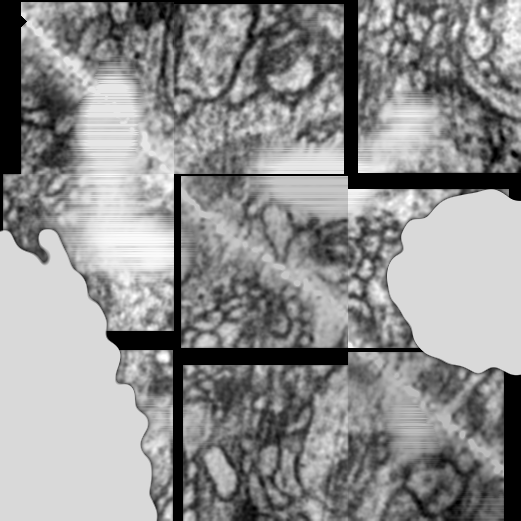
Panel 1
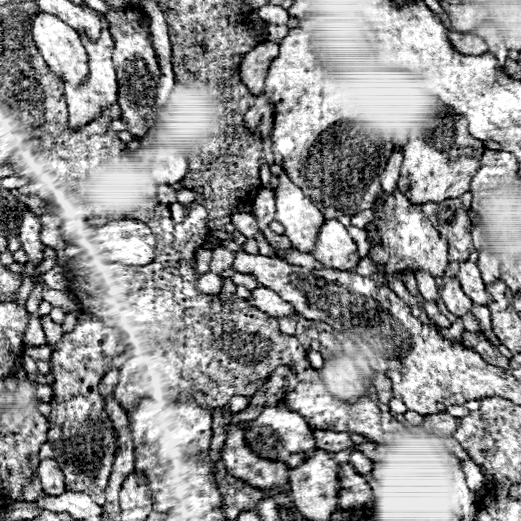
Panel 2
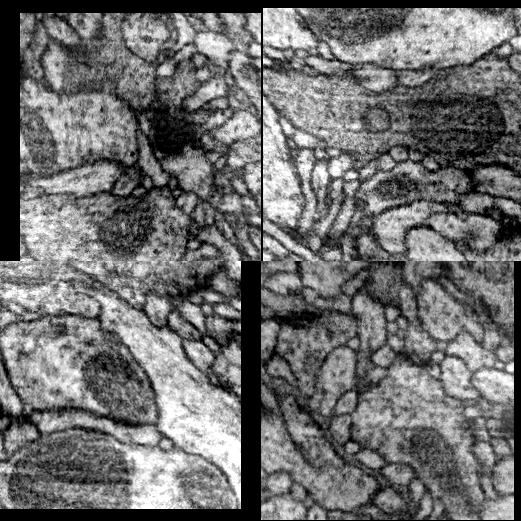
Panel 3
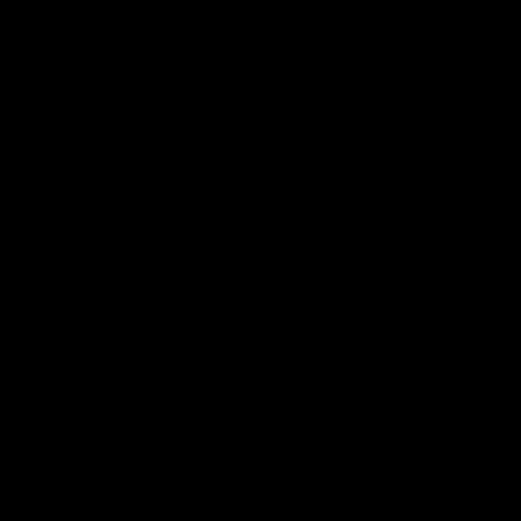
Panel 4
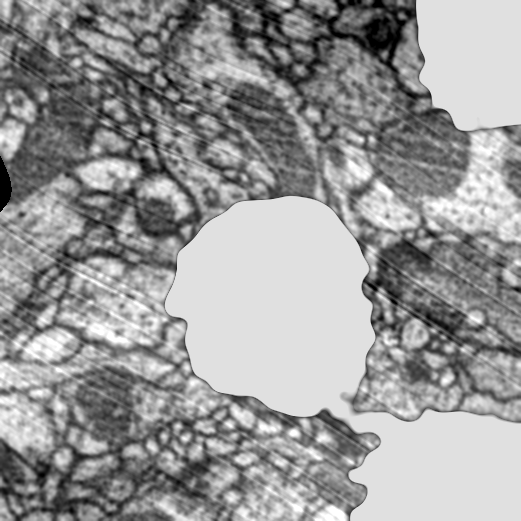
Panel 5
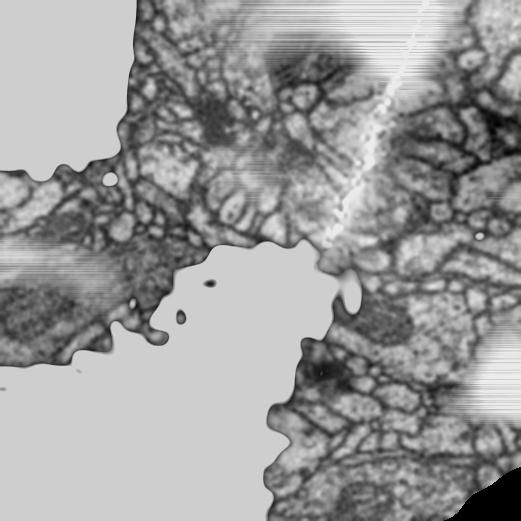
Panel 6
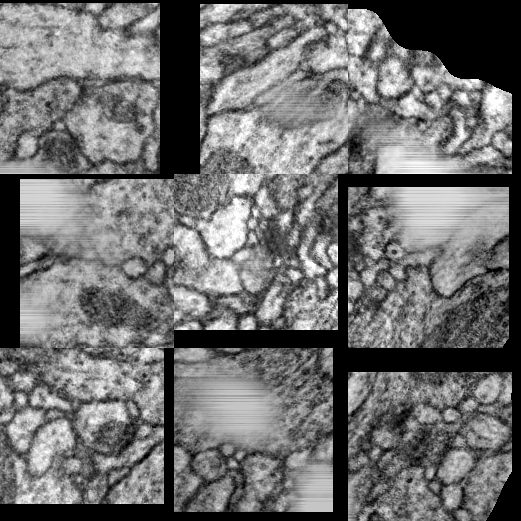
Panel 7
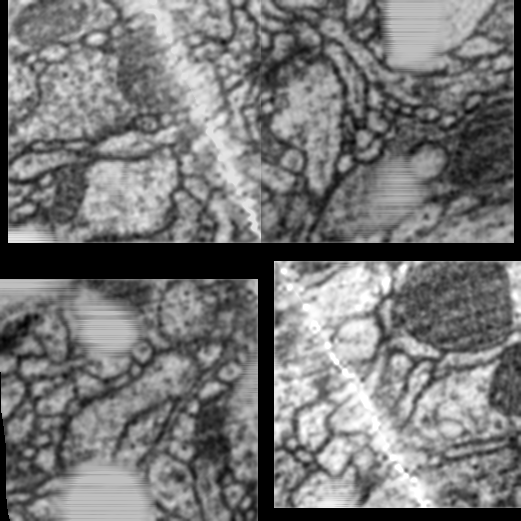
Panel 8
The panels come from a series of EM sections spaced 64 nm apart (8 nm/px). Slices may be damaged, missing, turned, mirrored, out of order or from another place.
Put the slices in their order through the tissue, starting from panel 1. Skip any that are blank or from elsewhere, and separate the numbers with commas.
1, 7, 5, 2, 6, 3, 8

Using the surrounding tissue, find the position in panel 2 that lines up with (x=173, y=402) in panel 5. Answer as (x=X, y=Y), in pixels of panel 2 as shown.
(x=81, y=379)

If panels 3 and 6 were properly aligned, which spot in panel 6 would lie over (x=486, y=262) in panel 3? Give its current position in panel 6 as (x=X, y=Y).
(x=427, y=499)

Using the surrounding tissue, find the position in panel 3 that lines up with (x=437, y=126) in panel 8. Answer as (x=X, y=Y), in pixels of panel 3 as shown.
(x=391, y=153)

